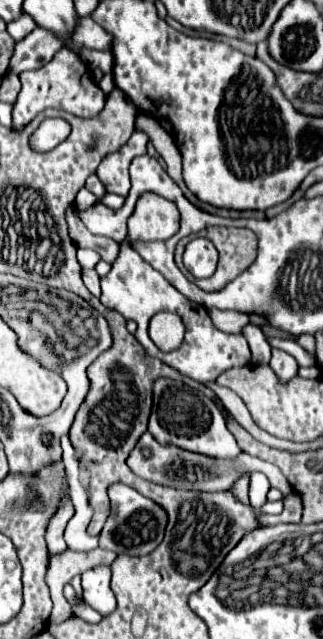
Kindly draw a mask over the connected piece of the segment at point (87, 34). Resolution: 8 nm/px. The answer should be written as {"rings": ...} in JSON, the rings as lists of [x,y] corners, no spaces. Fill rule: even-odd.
{"rings":[[[81,17],[79,23],[81,25],[77,25],[77,29],[75,29],[77,33],[73,35],[73,41],[77,45],[109,51],[109,45],[113,45],[113,37],[109,37],[109,33],[105,33],[105,29],[101,29],[101,25],[97,25],[89,17]]]}

